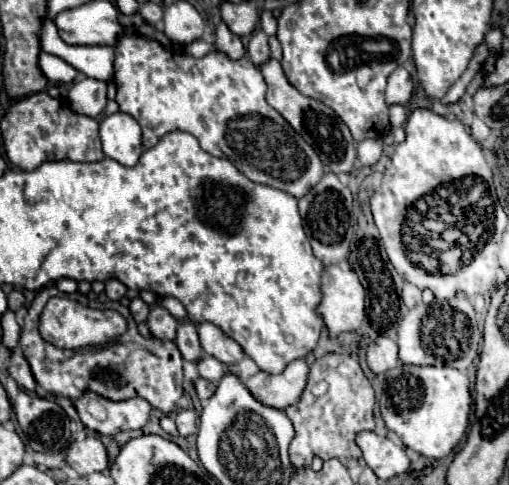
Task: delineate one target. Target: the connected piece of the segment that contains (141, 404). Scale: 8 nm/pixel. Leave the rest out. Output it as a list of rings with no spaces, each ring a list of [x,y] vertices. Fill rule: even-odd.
[[[85,393],[73,405],[83,425],[91,431],[97,431],[99,435],[117,435],[125,429],[143,429],[153,411],[153,407],[141,397],[115,403],[103,397],[95,397],[95,393]]]

